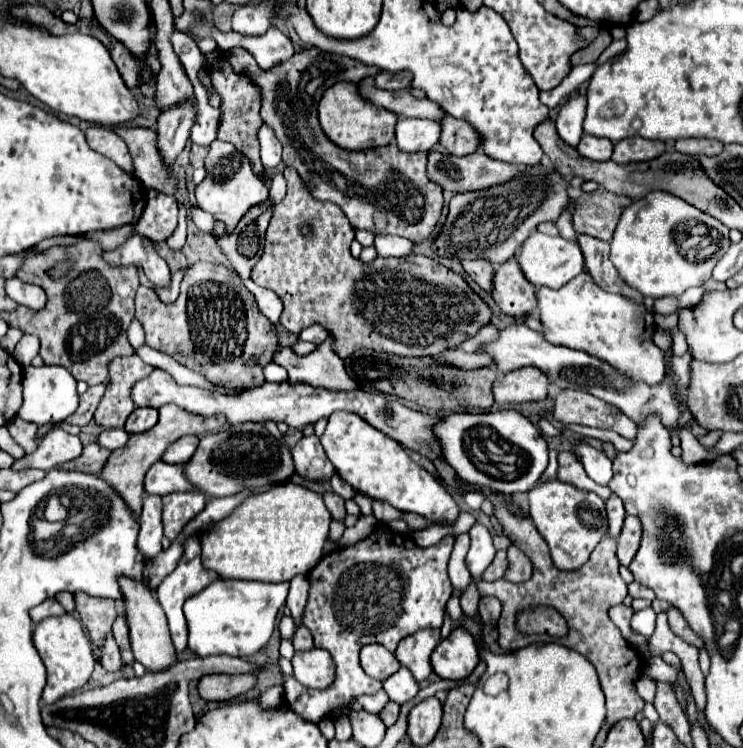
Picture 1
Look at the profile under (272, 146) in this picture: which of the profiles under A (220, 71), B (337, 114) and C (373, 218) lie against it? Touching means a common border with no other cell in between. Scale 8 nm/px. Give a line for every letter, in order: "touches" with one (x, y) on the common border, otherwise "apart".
A: touches (259, 147)
B: apart
C: touches (276, 137)

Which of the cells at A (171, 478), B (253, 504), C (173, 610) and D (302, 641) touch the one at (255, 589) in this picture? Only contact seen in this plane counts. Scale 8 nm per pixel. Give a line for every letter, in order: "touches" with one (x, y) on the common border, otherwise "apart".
A: apart
B: touches (254, 580)
C: touches (184, 604)
D: apart

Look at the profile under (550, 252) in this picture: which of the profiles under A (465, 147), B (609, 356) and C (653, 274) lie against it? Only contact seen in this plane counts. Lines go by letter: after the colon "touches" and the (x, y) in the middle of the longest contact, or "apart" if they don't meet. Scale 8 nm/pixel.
A: apart
B: touches (561, 286)
C: apart

